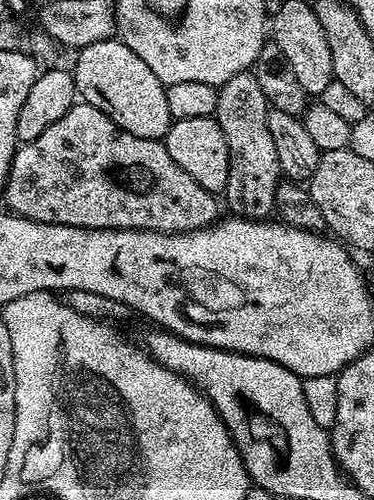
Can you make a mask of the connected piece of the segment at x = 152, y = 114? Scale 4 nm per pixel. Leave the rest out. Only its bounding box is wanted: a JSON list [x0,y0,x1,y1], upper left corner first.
[73,38,173,141]

